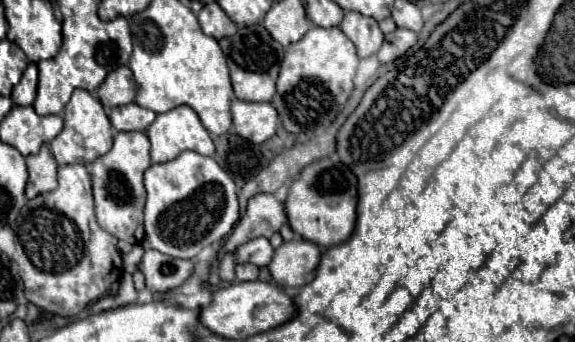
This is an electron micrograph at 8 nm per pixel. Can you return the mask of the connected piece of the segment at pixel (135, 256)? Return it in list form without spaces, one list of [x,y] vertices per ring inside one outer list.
[[[135,244],[129,254],[123,254],[123,270],[125,270],[127,274],[133,274],[133,272],[137,270],[137,266],[141,264],[143,252],[145,252],[145,250],[143,250],[139,244]]]

